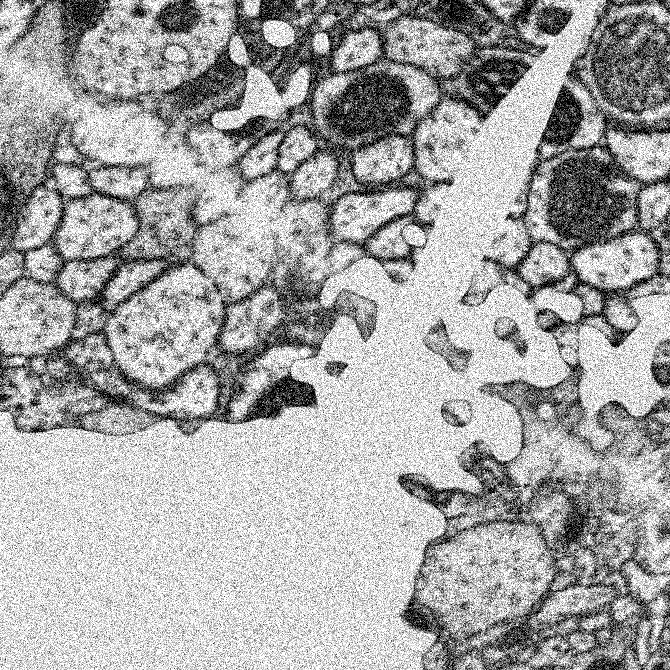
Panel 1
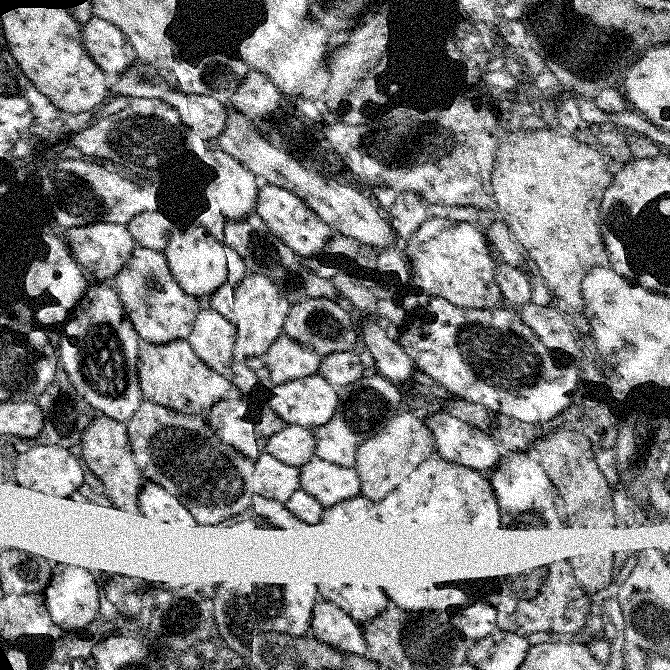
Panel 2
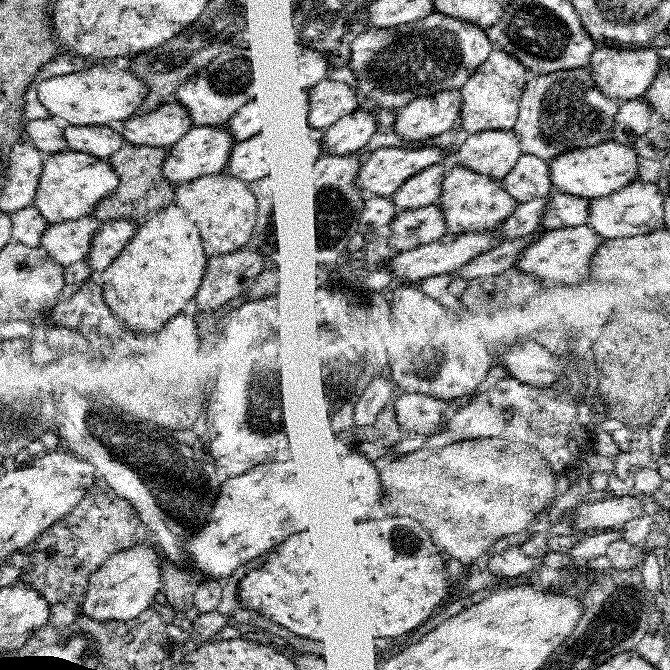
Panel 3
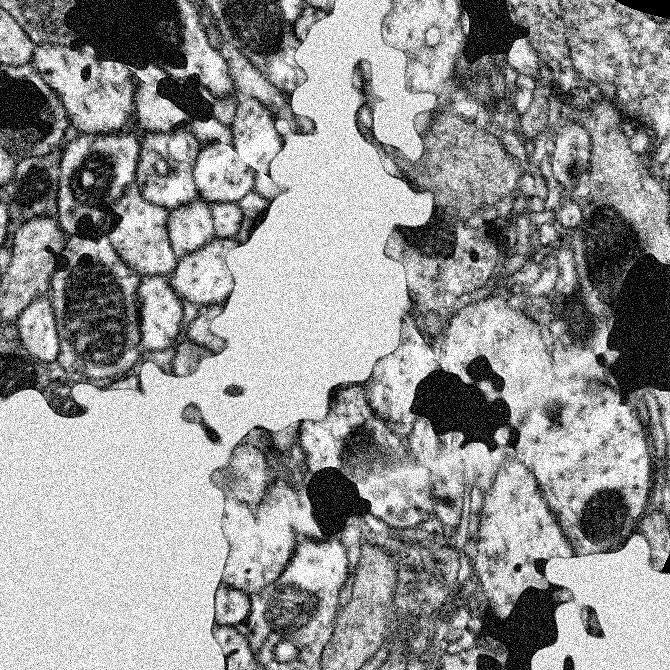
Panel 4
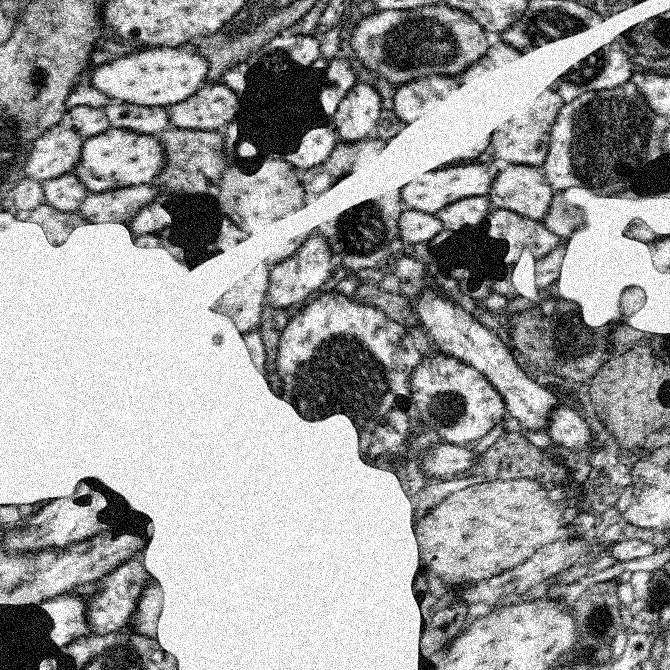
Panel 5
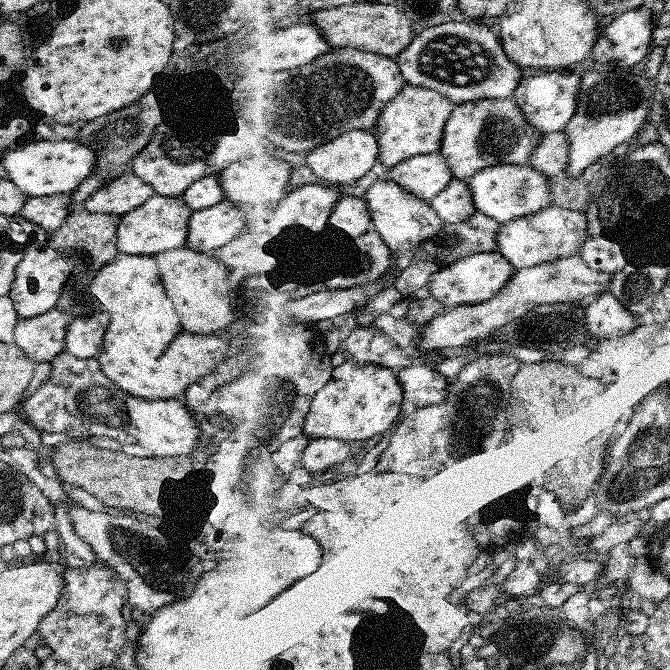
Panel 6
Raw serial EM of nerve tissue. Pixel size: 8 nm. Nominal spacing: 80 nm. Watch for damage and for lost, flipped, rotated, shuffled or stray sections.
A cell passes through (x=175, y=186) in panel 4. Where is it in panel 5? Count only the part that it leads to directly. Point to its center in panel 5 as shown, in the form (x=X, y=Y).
(x=600, y=143)

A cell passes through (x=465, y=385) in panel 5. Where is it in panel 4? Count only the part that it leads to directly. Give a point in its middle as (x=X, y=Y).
(x=400, y=363)

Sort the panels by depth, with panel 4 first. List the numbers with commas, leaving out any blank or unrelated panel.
4, 2, 6, 3, 1, 5

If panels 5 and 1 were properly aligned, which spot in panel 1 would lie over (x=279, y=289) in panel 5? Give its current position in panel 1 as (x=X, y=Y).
(x=239, y=326)

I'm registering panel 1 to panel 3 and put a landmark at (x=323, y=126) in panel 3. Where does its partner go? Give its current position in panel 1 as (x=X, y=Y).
(x=282, y=176)

